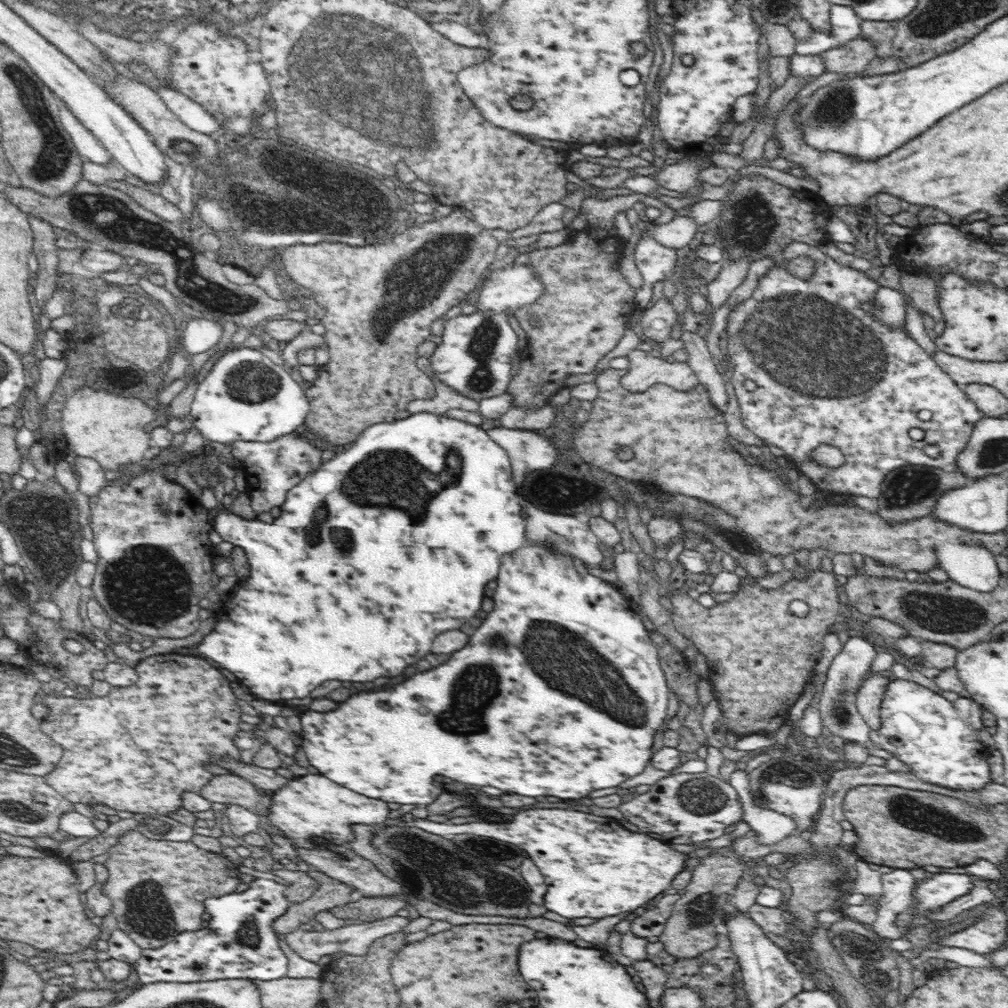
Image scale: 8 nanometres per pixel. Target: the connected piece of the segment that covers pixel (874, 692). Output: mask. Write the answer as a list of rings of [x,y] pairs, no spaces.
[[[874,674],[868,677],[868,680],[864,680],[862,686],[858,688],[855,705],[860,716],[872,731],[880,730],[880,706],[891,680],[894,678],[885,678],[880,674]]]

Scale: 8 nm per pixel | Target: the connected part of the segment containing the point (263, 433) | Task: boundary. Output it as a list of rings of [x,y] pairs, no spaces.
[[[241,347],[227,351],[216,360],[202,382],[197,384],[191,416],[193,427],[200,431],[205,440],[232,445],[239,441],[273,442],[302,426],[310,410],[305,390],[292,378],[289,369],[275,364],[258,349]]]

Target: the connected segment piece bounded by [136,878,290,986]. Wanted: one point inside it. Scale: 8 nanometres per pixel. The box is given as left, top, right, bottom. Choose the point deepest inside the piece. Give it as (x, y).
(238, 942)

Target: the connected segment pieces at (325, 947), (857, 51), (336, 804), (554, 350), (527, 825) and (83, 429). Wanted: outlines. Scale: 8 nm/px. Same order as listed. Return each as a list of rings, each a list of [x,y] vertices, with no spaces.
[[[394,916],[358,925],[342,926],[342,928],[338,928],[337,930],[316,928],[313,932],[304,932],[304,930],[297,929],[295,932],[286,935],[285,942],[301,958],[312,963],[318,963],[323,956],[334,955],[336,953],[360,957],[369,952],[370,946],[376,940],[391,933],[401,932],[408,924],[410,924],[408,918]]]
[[[862,37],[825,51],[819,56],[824,59],[826,72],[844,76],[860,75],[877,57],[875,46]]]
[[[323,774],[294,777],[286,786],[271,794],[272,806],[267,817],[295,846],[312,848],[312,838],[325,838],[331,844],[348,845],[354,840],[354,824],[380,824],[388,818],[388,803],[380,799],[364,798],[344,786],[338,786]]]
[[[587,227],[582,232],[572,230],[569,240],[566,243],[563,243],[556,247],[549,248],[536,248],[529,252],[529,263],[528,265],[535,270],[535,274],[539,275],[539,280],[544,285],[544,292],[531,304],[523,306],[521,309],[518,309],[515,312],[515,318],[518,320],[518,324],[525,330],[527,334],[527,347],[526,351],[523,353],[520,369],[518,374],[511,377],[509,382],[507,392],[513,397],[513,405],[520,407],[522,409],[540,409],[547,406],[547,403],[551,399],[550,397],[555,396],[561,387],[564,387],[564,380],[568,378],[569,374],[588,374],[594,371],[596,365],[608,352],[613,348],[616,348],[618,342],[622,336],[624,336],[624,331],[626,330],[626,323],[629,322],[629,318],[636,312],[637,304],[635,303],[638,296],[637,291],[630,286],[626,278],[620,273],[618,269],[618,261],[621,257],[621,242],[616,233],[616,227],[611,229],[598,229],[594,227]]]
[[[532,808],[532,810],[524,810],[524,812],[518,812],[510,822],[506,824],[490,824],[490,822],[471,822],[467,824],[444,824],[429,821],[428,818],[415,818],[412,824],[426,832],[432,832],[432,834],[439,836],[451,836],[455,834],[478,834],[478,836],[486,836],[486,838],[496,838],[496,840],[504,840],[504,842],[510,842],[510,844],[516,844],[524,850],[524,854],[528,854],[528,858],[532,859],[532,862],[539,868],[540,873],[544,875],[545,884],[547,885],[547,892],[545,895],[545,907],[548,911],[555,912],[563,918],[576,919],[576,918],[593,918],[602,919],[608,916],[616,916],[622,913],[629,913],[637,908],[644,906],[646,903],[652,903],[656,898],[660,897],[665,892],[671,891],[672,880],[677,874],[684,870],[684,861],[690,857],[690,855],[684,855],[672,847],[669,843],[662,842],[656,839],[654,836],[644,834],[641,831],[639,833],[625,829],[619,821],[610,817],[600,817],[593,814],[586,814],[586,812],[576,810],[558,810],[558,808]]]
[[[84,386],[58,406],[62,412],[61,428],[69,450],[77,456],[96,460],[104,471],[121,470],[125,465],[141,462],[153,453],[151,434],[144,427],[156,420],[157,414],[143,398],[124,397]]]

